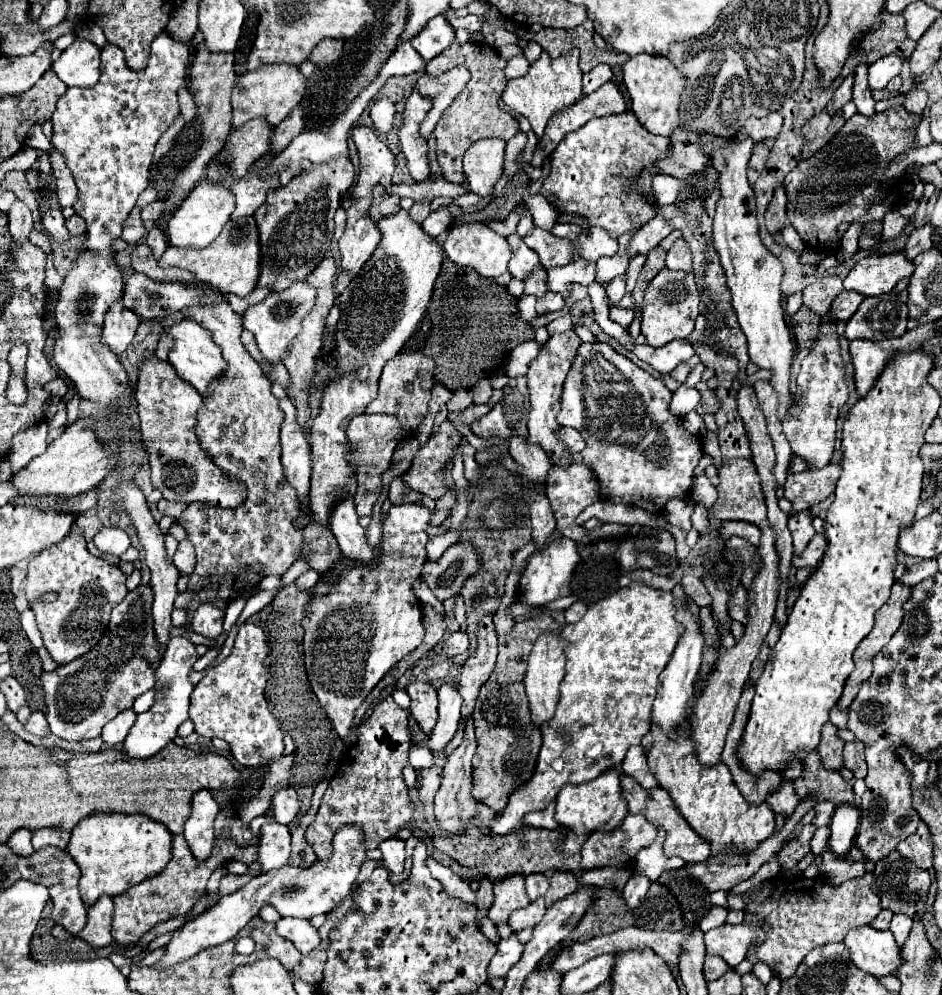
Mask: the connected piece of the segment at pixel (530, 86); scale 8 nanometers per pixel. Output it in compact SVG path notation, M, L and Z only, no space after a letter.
M572 48L568 54L558 58L550 58L548 52L542 52L542 56L530 64L524 76L508 80L508 86L502 94L504 104L514 112L526 116L538 138L542 138L546 122L552 118L556 110L574 104L582 96L582 70L578 68L578 58L580 58L578 48Z

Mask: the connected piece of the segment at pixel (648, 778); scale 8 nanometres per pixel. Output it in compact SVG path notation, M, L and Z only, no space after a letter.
M638 744L638 746L632 746L622 762L622 772L630 778L634 778L640 786L644 788L656 788L658 786L658 780L656 776L650 772L648 768L648 758L646 758L646 752L644 752L644 746Z

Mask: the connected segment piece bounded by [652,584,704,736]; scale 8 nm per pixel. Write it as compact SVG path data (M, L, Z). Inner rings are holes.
M676 584L674 590L674 604L676 604L676 620L684 624L686 632L680 636L676 648L674 648L674 654L670 658L670 662L666 664L664 672L660 674L660 682L658 682L658 694L656 694L656 700L654 700L654 710L652 710L652 720L662 726L664 732L668 732L670 736L674 726L678 722L684 720L684 716L688 714L688 700L690 696L694 694L694 682L696 682L696 676L698 676L698 668L700 668L700 662L702 662L702 646L704 646L704 638L700 634L700 624L698 624L698 618L696 614L690 610L690 604L692 604L692 598L684 592L682 584Z

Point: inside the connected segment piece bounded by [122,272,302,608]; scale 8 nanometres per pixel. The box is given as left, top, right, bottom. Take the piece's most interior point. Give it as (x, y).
(239, 425)

